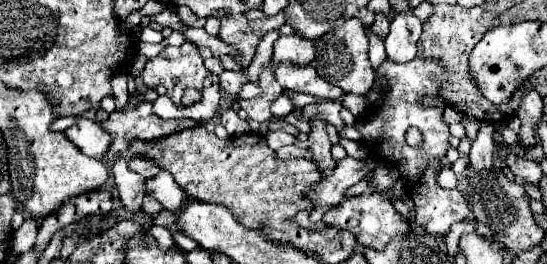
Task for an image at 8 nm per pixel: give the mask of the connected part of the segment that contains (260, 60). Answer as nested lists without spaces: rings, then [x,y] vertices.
[[[272,30],[272,32],[268,32],[268,34],[260,40],[252,62],[250,62],[250,66],[246,68],[246,74],[248,74],[248,80],[250,80],[250,82],[258,84],[258,76],[260,76],[264,64],[268,64],[270,58],[272,58],[272,44],[274,44],[276,38],[278,38],[278,30]]]

